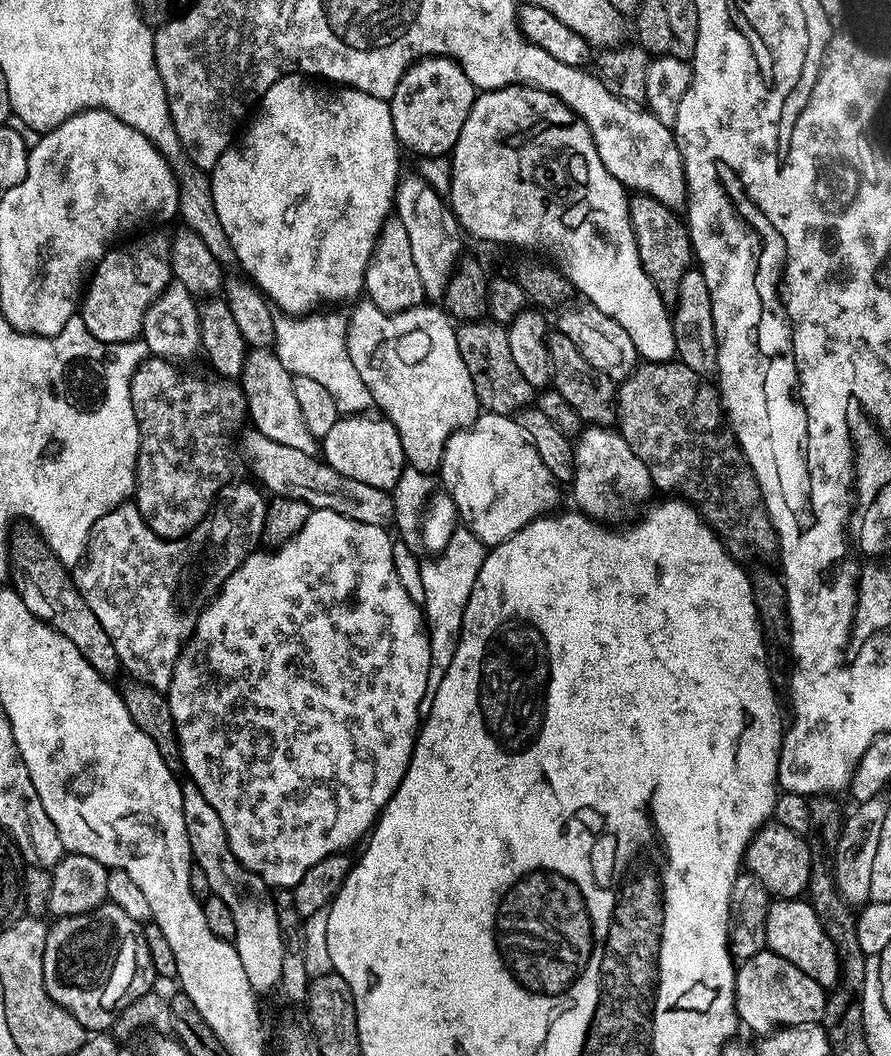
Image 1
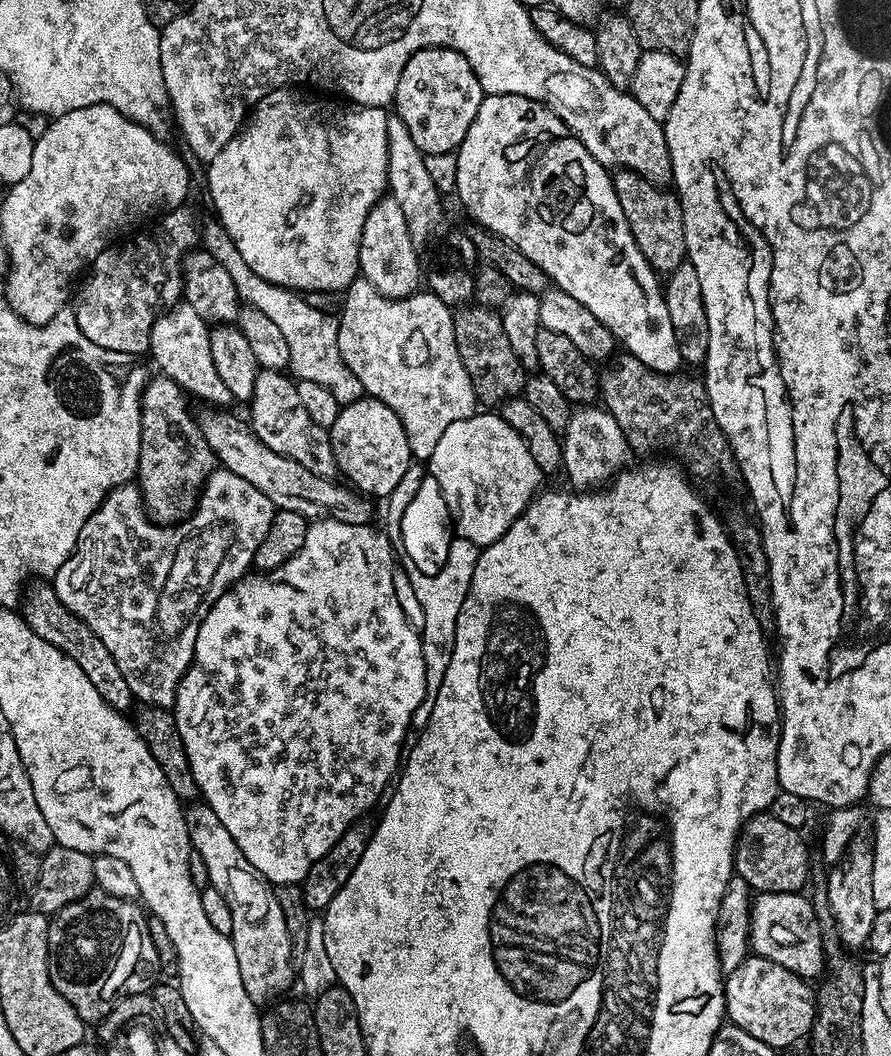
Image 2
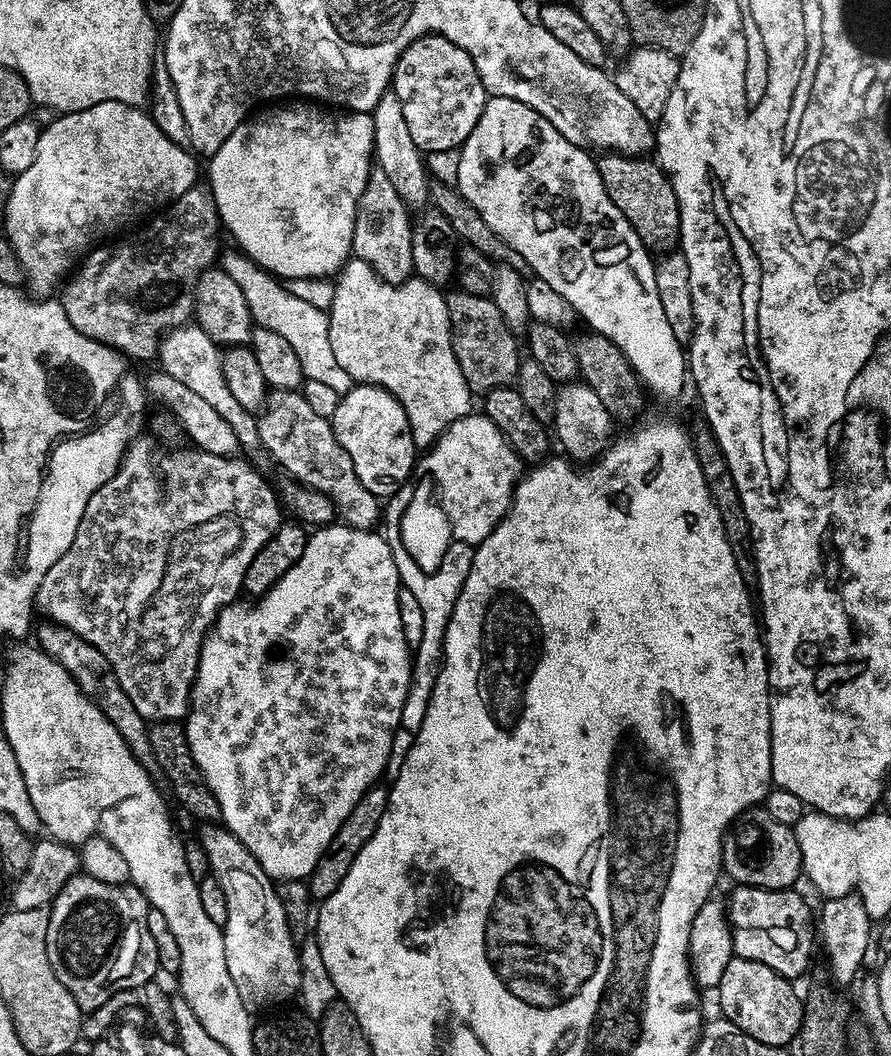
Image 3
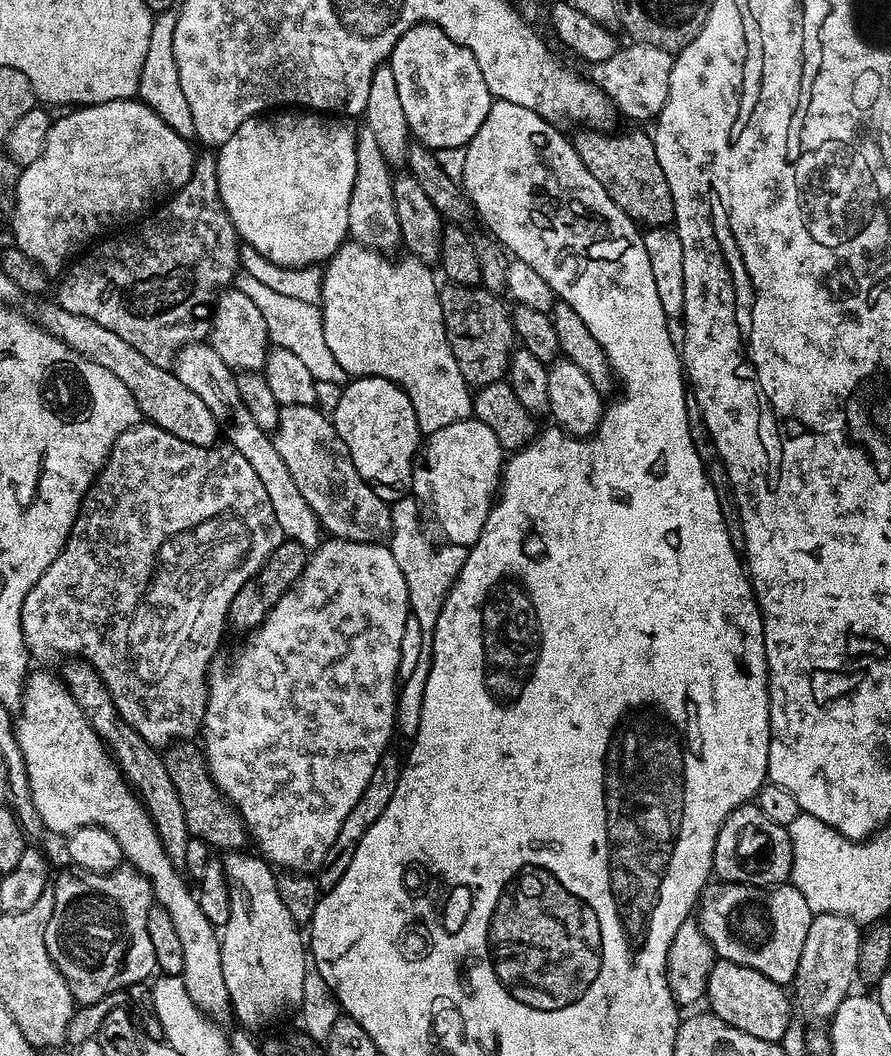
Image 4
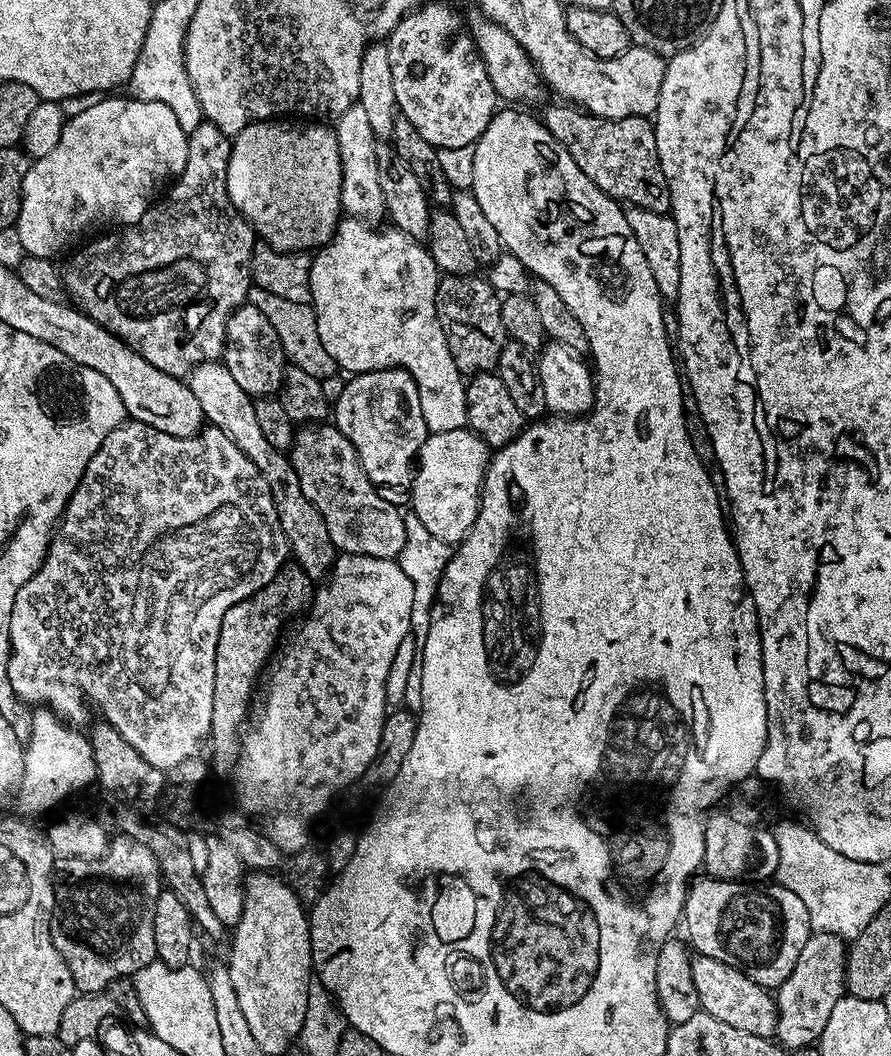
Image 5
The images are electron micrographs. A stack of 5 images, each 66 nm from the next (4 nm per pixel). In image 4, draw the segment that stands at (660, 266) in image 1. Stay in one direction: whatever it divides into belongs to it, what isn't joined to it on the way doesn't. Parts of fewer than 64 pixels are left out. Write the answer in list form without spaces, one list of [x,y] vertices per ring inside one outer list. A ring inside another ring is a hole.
[[[585,127],[577,136],[571,137],[578,158],[602,182],[602,190],[610,194],[614,203],[635,220],[637,225],[649,228],[663,228],[676,219],[674,214],[674,194],[670,194],[670,182],[658,166],[656,141],[644,132],[616,132],[617,130],[597,130]]]

